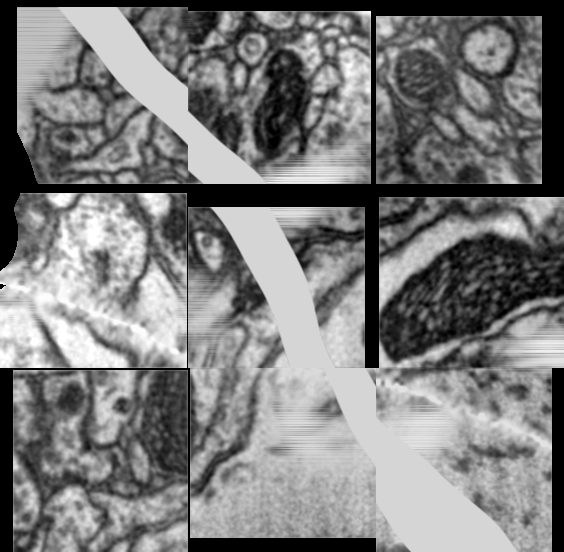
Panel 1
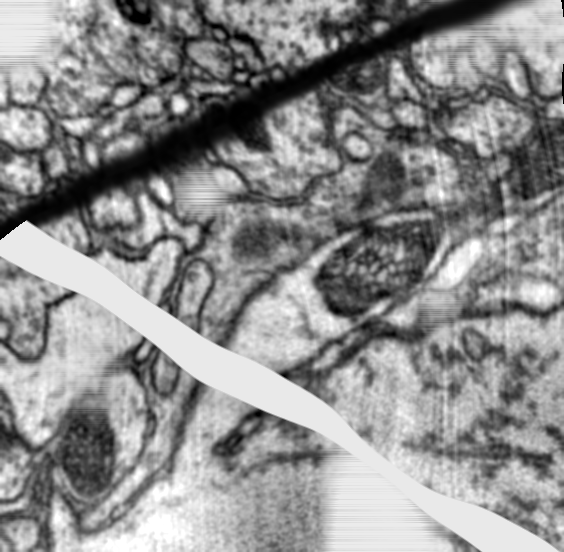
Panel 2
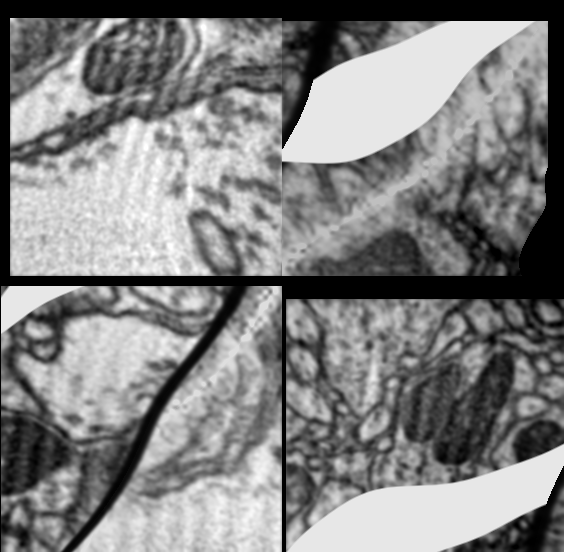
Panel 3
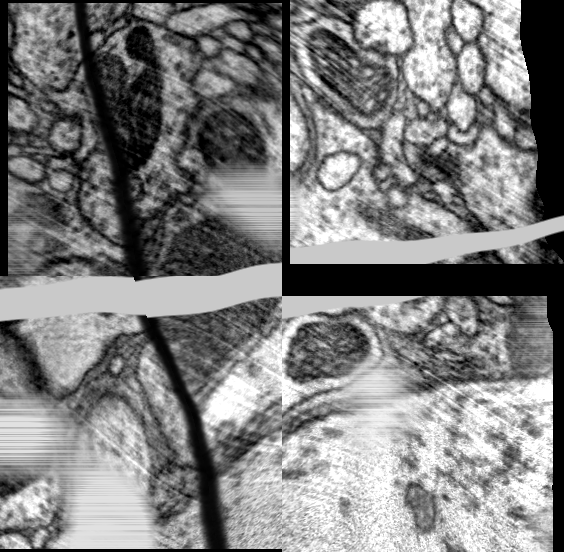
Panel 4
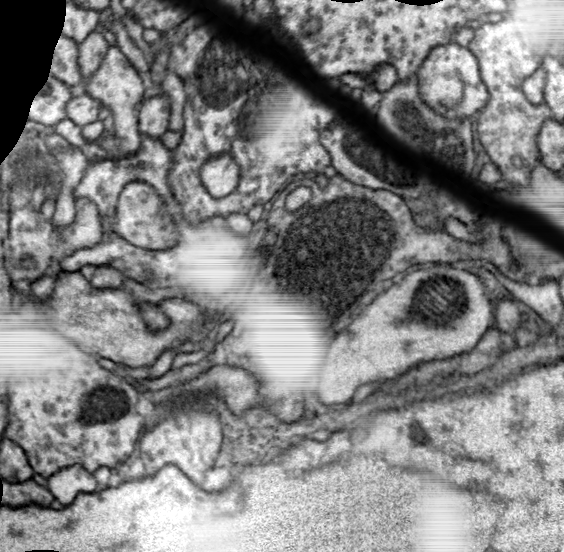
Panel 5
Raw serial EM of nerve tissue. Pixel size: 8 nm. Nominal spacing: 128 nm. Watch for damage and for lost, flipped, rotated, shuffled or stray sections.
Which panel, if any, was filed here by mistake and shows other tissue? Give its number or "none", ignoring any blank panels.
none

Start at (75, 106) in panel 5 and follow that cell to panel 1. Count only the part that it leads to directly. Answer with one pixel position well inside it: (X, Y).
(118, 109)

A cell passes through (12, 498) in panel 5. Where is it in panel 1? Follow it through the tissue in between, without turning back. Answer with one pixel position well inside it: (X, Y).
(73, 521)

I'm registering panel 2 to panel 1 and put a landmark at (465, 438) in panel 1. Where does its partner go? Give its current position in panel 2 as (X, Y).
(395, 412)

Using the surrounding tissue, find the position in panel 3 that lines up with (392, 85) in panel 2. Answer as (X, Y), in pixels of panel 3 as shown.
(398, 150)

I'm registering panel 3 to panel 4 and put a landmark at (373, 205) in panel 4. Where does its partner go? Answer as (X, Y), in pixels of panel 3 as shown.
(413, 258)

